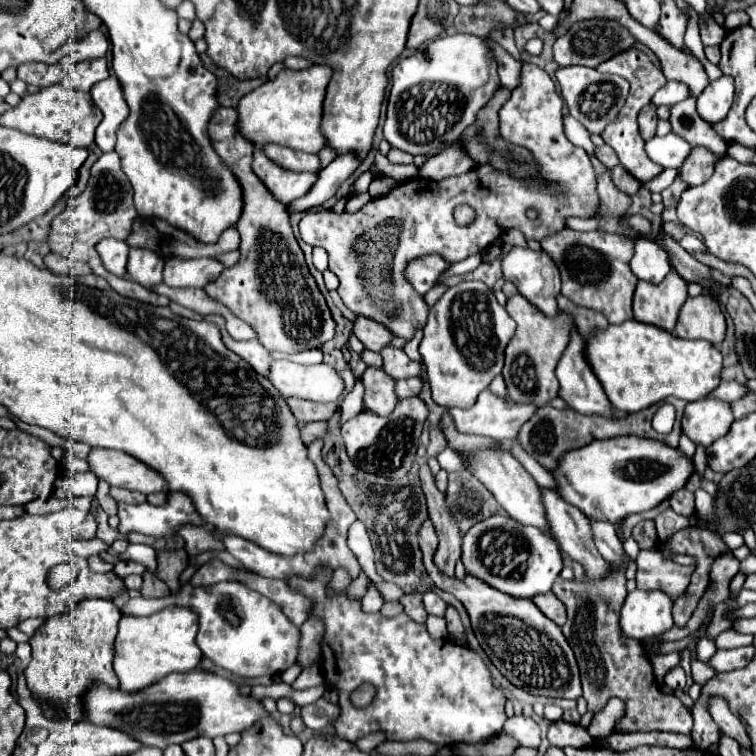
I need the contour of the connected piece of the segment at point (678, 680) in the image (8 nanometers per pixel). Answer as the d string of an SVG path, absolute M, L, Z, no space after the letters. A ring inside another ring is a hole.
M674 667L674 669L670 669L668 673L666 673L666 677L664 677L664 683L668 685L668 687L686 687L686 673L684 673L684 669L682 667Z

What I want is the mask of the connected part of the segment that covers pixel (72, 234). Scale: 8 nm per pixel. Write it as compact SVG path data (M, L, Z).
M104 153L94 163L92 177L90 177L90 183L84 189L84 193L70 199L66 209L58 217L52 219L50 229L48 229L48 245L50 245L52 253L64 255L68 259L86 261L96 275L108 279L110 287L124 297L130 297L130 299L136 299L142 303L152 303L152 305L168 305L170 301L166 297L156 295L154 291L142 287L140 283L134 283L132 279L122 279L122 277L108 273L104 269L100 257L98 257L98 251L96 251L96 243L100 239L106 239L106 237L114 237L120 241L128 239L128 235L132 231L132 223L136 219L136 209L132 205L132 193L134 191L130 187L130 181L126 179L126 175L120 169L118 155L116 153Z

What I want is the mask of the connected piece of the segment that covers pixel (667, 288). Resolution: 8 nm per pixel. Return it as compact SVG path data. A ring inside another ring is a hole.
M670 271L658 285L640 281L634 291L634 319L672 331L682 303L688 299L686 281Z

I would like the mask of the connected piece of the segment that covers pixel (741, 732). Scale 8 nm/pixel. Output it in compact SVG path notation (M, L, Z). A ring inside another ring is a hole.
M710 697L706 707L708 707L710 717L716 721L716 725L722 729L724 735L736 739L742 747L750 749L750 739L748 739L748 735L746 735L746 729L744 729L744 725L742 725L742 721L730 711L730 707L728 707L728 703L726 703L724 699L720 699L720 697Z

